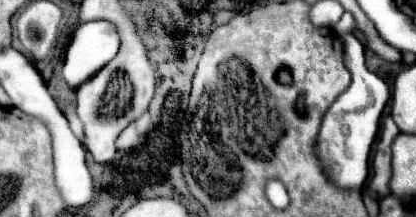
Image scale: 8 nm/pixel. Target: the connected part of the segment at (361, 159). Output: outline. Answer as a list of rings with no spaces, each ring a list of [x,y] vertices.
[[[352,33],[340,35],[344,43],[344,63],[352,73],[350,87],[330,105],[326,117],[322,117],[320,133],[316,139],[316,155],[322,163],[326,177],[338,189],[360,189],[368,177],[368,157],[374,143],[380,115],[390,99],[388,85],[364,65],[364,45]]]

